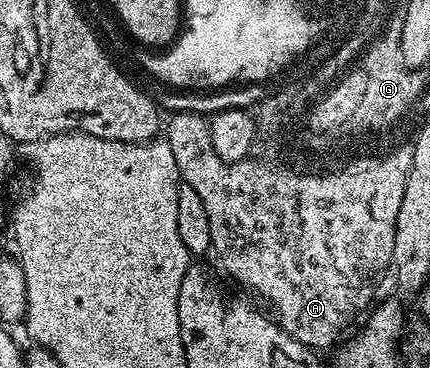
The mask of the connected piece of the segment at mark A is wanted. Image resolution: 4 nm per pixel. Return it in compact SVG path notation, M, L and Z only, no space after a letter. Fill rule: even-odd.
M172 113L166 119L166 138L182 182L198 193L206 208L206 217L210 217L214 255L220 258L225 273L234 282L261 295L276 310L276 322L290 337L313 349L339 344L340 334L373 306L376 278L393 262L398 211L402 209L402 197L412 168L411 146L400 147L393 155L384 155L381 159L360 159L353 171L345 169L328 179L284 178L271 175L263 168L238 167L222 161L222 157L214 153L208 124L203 114Z

